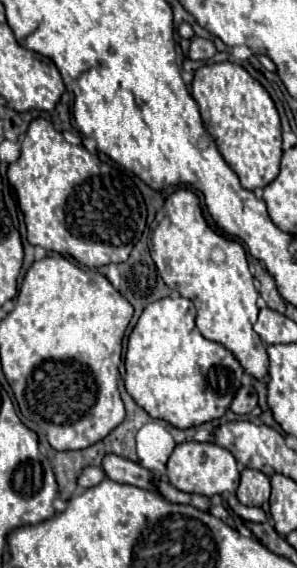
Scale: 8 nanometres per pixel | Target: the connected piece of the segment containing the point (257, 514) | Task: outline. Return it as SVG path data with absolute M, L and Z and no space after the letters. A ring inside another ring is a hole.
M231 495L231 497L227 499L227 503L229 503L229 507L233 509L233 513L239 515L241 519L245 519L245 521L251 521L251 523L265 523L265 521L267 521L265 511L263 511L261 507L247 507L247 505L239 503L235 495Z

